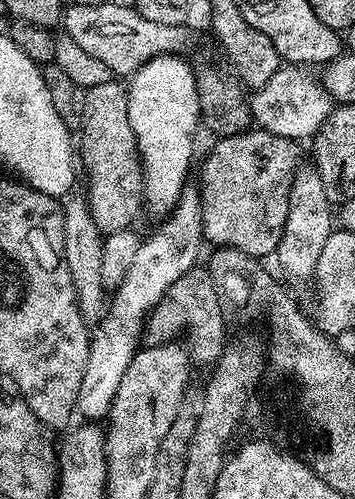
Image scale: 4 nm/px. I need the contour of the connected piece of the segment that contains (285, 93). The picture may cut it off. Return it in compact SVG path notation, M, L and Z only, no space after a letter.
M281 66L271 80L249 97L253 123L266 132L295 142L309 141L331 116L332 101L317 75L309 76L302 66Z

